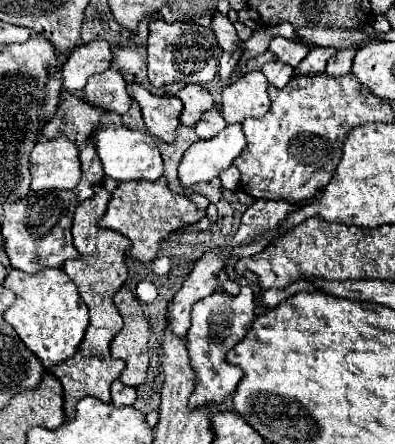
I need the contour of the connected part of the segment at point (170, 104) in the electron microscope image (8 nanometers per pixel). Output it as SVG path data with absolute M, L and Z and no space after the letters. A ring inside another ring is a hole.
M132 82L128 90L130 90L130 96L140 104L142 118L148 132L164 142L174 142L176 126L180 124L178 114L182 112L180 98L172 94L156 96L148 92L140 82Z

